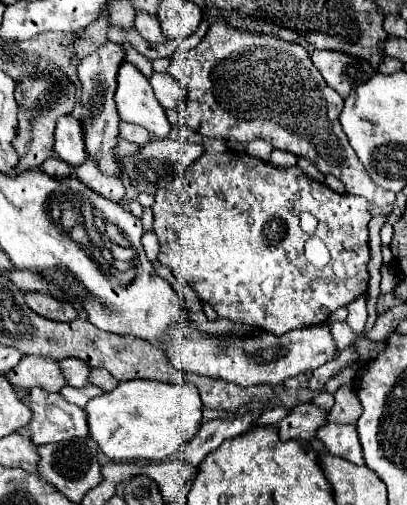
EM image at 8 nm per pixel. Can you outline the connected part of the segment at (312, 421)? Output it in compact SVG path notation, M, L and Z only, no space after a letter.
M297 404L279 424L279 438L281 440L305 440L309 442L317 428L325 424L325 410L313 406L313 404Z

